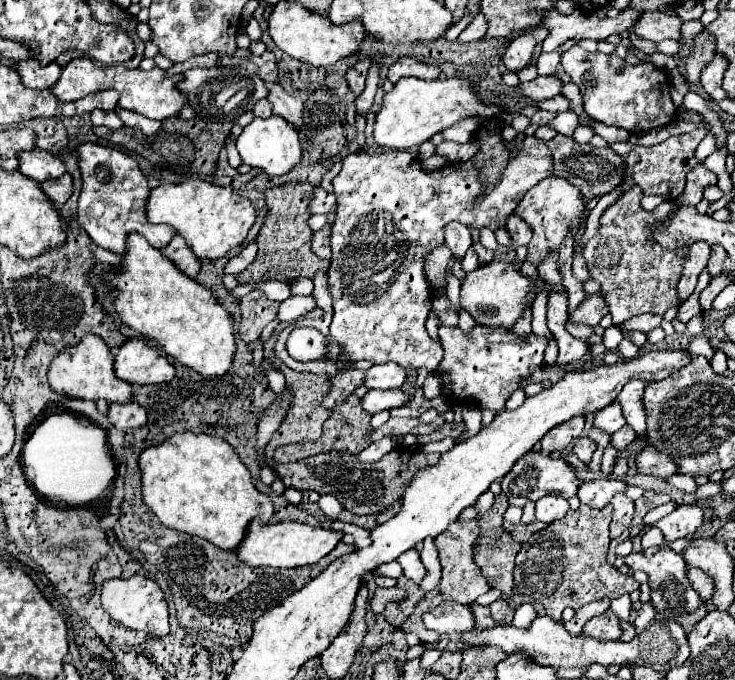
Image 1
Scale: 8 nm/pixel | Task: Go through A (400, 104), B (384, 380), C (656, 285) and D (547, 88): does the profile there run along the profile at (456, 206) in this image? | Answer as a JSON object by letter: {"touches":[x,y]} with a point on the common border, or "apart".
{"A":{"touches":[394,149]},"B":{"touches":[393,363]},"C":"apart","D":"apart"}

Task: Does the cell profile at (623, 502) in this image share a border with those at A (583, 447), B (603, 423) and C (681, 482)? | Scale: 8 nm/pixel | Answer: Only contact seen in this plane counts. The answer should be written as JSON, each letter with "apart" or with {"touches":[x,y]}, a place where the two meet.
{"A":"apart","B":"apart","C":"apart"}

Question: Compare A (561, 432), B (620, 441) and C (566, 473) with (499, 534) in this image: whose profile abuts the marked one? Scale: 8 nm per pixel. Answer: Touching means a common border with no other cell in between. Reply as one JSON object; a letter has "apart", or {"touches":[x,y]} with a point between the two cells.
{"A":"apart","B":"apart","C":{"touches":[506,498]}}

